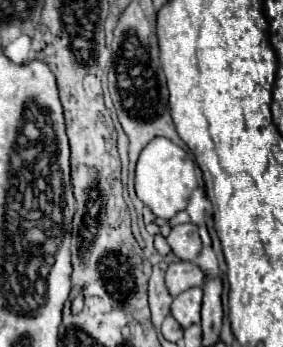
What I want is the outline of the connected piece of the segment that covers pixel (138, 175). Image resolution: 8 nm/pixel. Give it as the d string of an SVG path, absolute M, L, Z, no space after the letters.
M153 138L141 152L137 160L137 172L135 172L135 190L143 204L151 208L151 212L159 218L173 218L177 212L187 208L187 202L197 188L197 174L195 174L195 162L189 158L189 154L173 144L167 138Z

